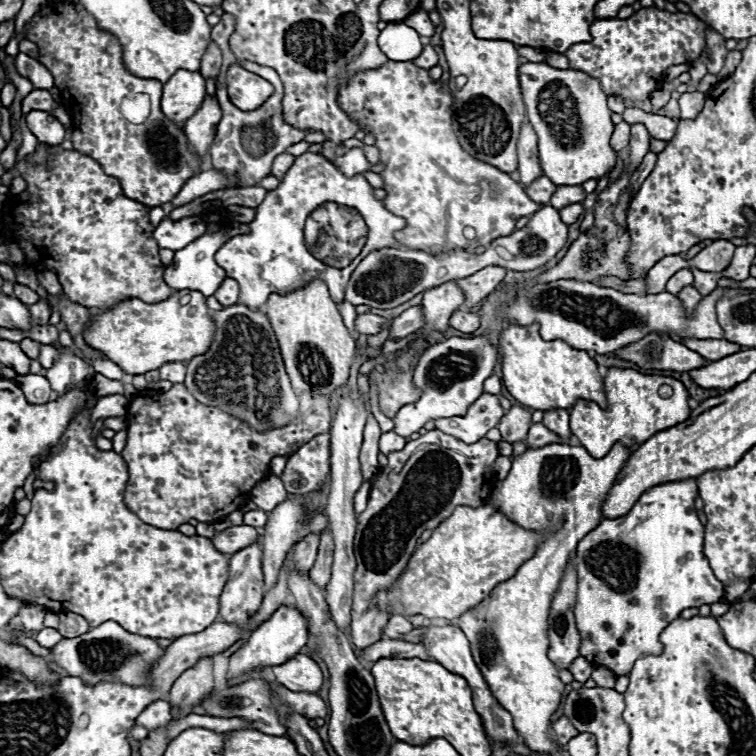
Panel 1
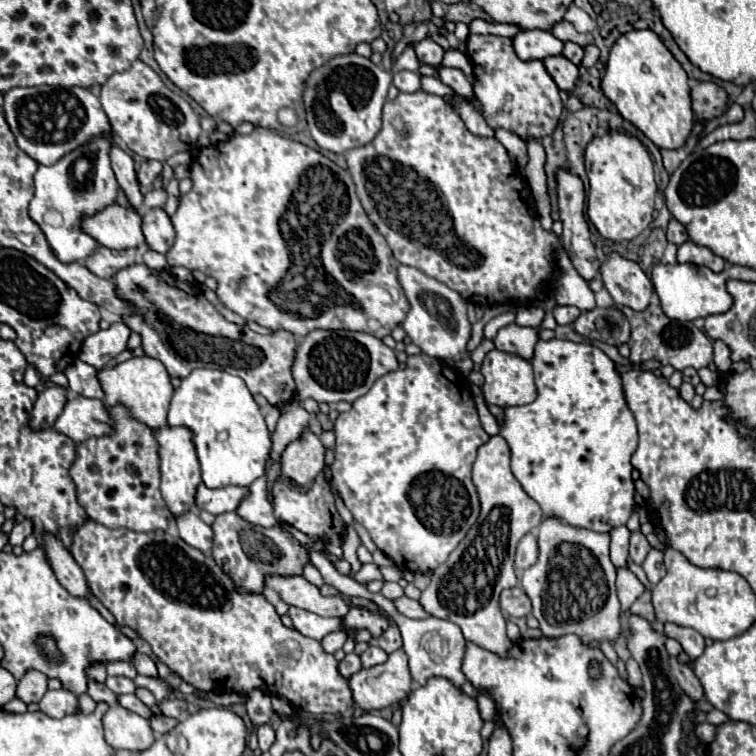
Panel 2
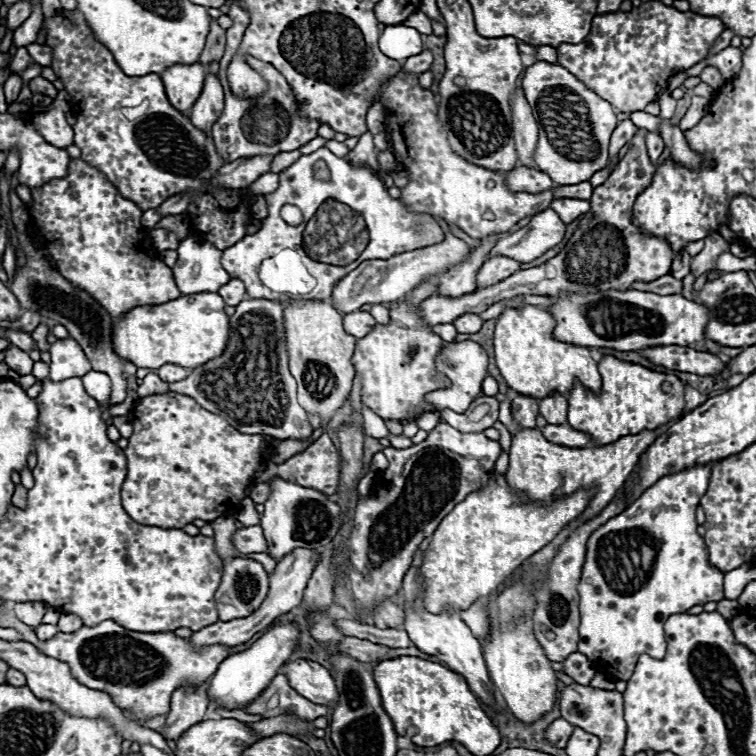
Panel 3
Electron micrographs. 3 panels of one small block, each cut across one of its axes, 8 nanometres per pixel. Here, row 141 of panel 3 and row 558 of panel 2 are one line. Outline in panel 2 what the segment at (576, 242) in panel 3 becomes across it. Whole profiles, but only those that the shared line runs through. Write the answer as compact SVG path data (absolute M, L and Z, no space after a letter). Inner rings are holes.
M640 530L632 532L632 538L630 538L630 558L636 562L636 564L642 564L646 554L652 550L652 546L648 544L648 540L644 538L644 534Z

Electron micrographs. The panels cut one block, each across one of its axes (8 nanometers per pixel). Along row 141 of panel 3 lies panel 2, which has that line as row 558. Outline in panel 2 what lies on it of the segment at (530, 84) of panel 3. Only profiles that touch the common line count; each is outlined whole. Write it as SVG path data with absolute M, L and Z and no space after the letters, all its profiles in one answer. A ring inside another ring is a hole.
M548 516L540 522L538 546L540 546L538 562L524 572L522 588L532 600L532 614L540 622L542 636L560 638L566 634L576 634L580 642L590 648L600 648L604 640L614 644L622 632L622 622L620 622L620 602L616 598L616 584L614 584L616 568L612 566L610 556L608 556L610 534L576 528L576 526L560 522L554 516Z

